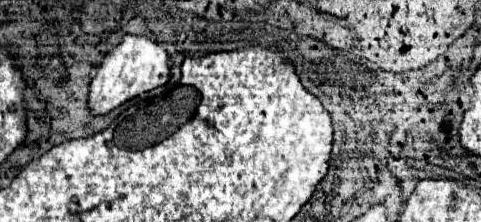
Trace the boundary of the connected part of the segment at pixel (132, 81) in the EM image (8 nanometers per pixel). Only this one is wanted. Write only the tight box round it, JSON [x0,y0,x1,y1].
[88,34,170,116]

